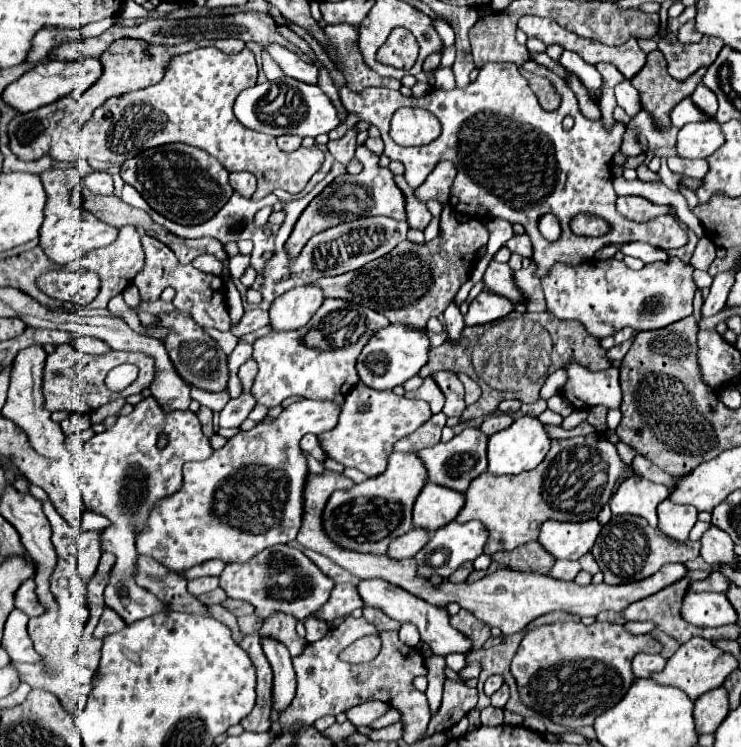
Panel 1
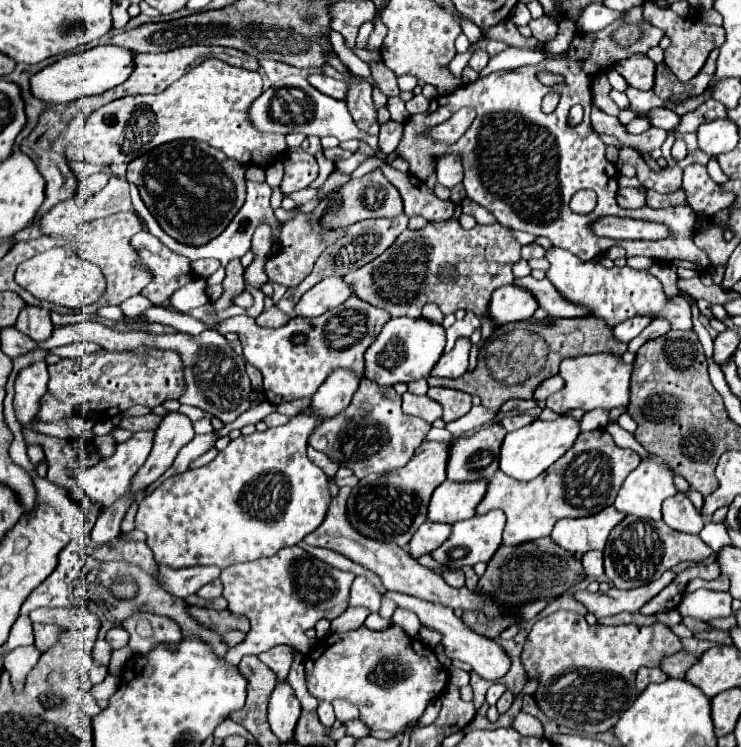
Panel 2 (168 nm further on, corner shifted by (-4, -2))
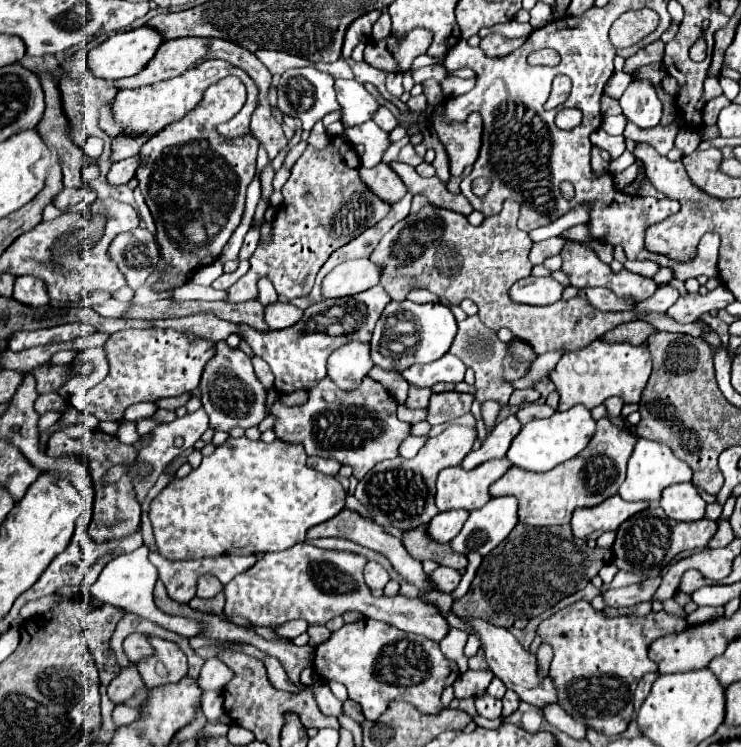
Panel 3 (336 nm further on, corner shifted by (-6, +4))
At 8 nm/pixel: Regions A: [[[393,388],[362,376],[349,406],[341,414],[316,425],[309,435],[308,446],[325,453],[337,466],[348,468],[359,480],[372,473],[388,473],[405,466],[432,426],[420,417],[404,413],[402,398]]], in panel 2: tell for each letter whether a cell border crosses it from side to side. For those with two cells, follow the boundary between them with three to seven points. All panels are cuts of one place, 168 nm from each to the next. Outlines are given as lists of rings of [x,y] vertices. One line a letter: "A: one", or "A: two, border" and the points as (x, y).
A: one

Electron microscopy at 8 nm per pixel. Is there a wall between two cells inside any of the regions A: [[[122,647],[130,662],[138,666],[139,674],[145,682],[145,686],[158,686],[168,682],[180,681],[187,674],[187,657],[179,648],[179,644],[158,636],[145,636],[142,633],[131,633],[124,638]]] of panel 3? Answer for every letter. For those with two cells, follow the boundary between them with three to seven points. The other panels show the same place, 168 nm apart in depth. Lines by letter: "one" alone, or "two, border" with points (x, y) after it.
A: two, border (146, 636), (146, 641), (152, 651), (150, 654), (143, 656), (136, 664)

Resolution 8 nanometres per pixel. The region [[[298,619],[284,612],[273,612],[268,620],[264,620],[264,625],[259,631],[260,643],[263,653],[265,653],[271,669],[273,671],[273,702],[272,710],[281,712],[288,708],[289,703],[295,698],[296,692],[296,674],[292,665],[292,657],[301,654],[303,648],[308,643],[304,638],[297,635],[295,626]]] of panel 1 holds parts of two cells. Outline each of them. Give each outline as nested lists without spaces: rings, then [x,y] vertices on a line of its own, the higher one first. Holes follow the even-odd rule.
[[[273,612],[259,631],[259,635],[273,636],[285,644],[292,657],[301,654],[308,643],[304,638],[297,635],[295,626],[298,619],[284,612]]]
[[[260,636],[263,653],[265,653],[273,671],[272,710],[281,712],[288,708],[295,698],[296,674],[292,665],[292,655],[287,646],[273,636]]]

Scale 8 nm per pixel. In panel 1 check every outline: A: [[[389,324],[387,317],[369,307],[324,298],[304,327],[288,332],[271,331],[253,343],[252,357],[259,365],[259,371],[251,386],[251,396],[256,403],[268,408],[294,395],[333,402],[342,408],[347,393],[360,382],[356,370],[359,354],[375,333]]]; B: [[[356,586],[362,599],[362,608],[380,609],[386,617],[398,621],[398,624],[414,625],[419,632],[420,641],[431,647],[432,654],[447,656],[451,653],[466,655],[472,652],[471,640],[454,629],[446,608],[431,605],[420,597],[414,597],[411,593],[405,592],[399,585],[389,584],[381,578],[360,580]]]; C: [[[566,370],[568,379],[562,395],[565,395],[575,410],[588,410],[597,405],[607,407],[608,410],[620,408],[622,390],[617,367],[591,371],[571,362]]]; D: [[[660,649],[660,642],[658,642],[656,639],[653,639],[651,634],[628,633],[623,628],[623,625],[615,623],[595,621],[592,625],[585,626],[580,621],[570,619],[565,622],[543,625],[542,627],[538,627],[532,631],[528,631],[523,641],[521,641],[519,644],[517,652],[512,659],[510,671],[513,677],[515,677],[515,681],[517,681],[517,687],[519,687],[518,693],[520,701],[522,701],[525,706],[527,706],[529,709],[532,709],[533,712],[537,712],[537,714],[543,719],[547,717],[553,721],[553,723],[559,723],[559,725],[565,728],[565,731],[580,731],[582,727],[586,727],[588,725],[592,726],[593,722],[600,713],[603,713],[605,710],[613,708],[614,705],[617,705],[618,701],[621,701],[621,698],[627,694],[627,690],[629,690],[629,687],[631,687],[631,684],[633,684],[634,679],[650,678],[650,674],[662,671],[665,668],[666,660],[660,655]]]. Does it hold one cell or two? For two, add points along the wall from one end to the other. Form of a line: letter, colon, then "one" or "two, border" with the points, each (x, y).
A: one
B: one
C: one
D: two, border (659, 654), (639, 652), (631, 660), (631, 670), (635, 678)

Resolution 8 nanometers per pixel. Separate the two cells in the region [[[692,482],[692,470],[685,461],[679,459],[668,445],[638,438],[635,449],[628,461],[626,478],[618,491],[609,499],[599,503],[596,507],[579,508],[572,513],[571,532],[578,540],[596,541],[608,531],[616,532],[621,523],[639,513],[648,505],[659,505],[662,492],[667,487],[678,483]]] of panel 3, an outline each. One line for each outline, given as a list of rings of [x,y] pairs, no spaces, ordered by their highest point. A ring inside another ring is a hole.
[[[638,438],[627,464],[626,478],[624,478],[618,494],[624,501],[659,505],[663,490],[671,485],[686,482],[692,482],[692,470],[685,461],[675,456],[668,445]]]
[[[619,494],[599,503],[596,507],[579,508],[572,513],[571,532],[578,540],[596,541],[608,531],[616,532],[621,523],[648,507],[644,502],[624,501]]]

